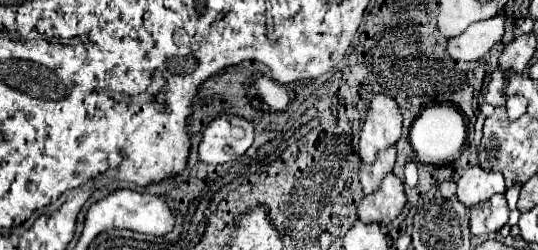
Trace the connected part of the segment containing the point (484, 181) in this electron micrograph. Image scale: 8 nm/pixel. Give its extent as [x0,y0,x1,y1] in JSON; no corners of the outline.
[456,166,504,208]

